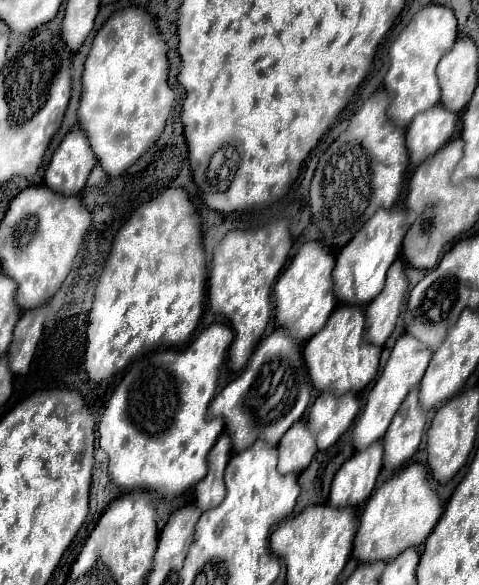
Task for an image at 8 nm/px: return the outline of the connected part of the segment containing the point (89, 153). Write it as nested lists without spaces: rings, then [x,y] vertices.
[[[73,127],[51,157],[45,171],[45,185],[67,197],[79,195],[95,163],[97,161],[89,139],[79,127]]]

